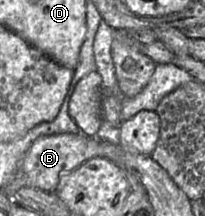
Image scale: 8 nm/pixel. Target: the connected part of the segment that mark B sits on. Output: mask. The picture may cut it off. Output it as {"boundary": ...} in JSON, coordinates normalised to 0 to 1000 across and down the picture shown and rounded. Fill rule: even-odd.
{"boundary":[[[293,616],[185,634],[127,704],[98,755],[98,787],[127,806],[141,866],[268,889],[293,829],[366,787],[415,745],[459,731],[517,731],[595,778],[605,704],[585,667],[556,671],[488,648],[468,630],[400,616]]]}

